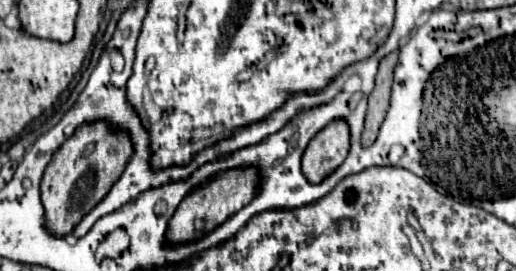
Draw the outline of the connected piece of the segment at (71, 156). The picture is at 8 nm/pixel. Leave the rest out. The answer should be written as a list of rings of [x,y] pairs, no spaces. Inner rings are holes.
[[[106,121],[84,123],[62,147],[52,155],[42,177],[42,203],[46,209],[46,223],[56,235],[70,235],[78,221],[110,191],[120,179],[124,167],[134,153],[132,139],[124,129],[112,129]]]

